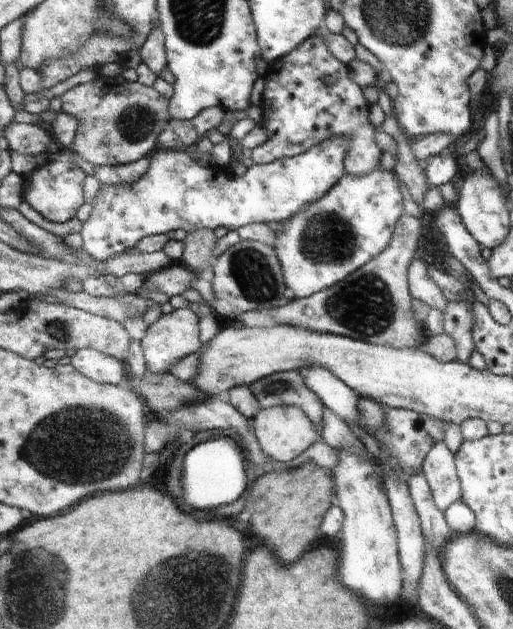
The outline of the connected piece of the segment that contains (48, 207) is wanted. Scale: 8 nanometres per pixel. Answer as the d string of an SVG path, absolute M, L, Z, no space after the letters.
M61 148L59 153L54 154L55 159L36 169L33 174L27 177L26 202L28 202L36 211L53 222L63 222L72 219L76 215L78 208L84 203L82 195L82 183L87 175L84 171L70 161Z

